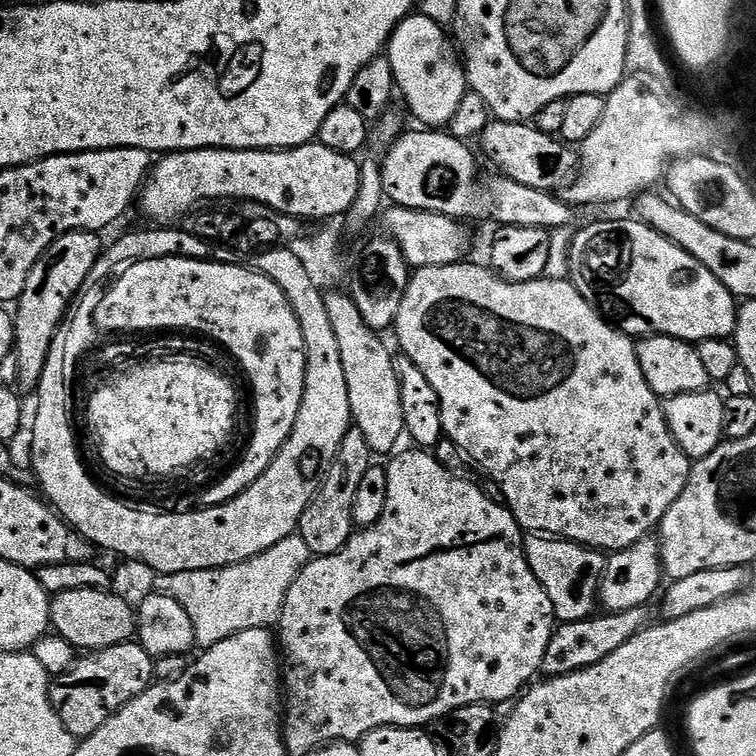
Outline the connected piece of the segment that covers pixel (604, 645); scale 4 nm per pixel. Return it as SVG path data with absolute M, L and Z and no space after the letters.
M649 605L634 606L634 610L622 610L621 612L604 612L593 614L586 620L560 624L550 638L550 646L546 646L546 654L542 658L540 672L545 677L565 676L571 672L577 672L583 668L594 666L602 662L618 646L626 646L630 638L634 638L639 632L653 623L653 609Z

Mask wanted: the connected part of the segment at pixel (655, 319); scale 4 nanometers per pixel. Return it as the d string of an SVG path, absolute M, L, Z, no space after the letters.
M636 218L631 219L632 220L600 220L597 224L586 225L581 232L577 231L575 235L573 235L568 274L572 284L582 294L582 298L586 298L586 302L596 305L600 315L603 316L608 323L633 338L673 336L679 340L687 340L689 342L729 339L736 331L736 314L738 311L737 297L732 296L730 290L726 290L726 286L722 286L722 282L718 282L718 278L714 278L714 274L710 274L710 270L706 270L706 266L702 266L702 262L698 262L690 254L686 254L686 250L682 250L678 245L670 243L664 235L658 230L651 228L650 225L641 224L639 219Z

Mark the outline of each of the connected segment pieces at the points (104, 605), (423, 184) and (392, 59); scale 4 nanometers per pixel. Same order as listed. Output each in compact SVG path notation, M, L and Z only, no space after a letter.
M66 590L51 597L51 627L77 650L95 650L129 643L137 635L137 609L111 590Z
M418 130L420 132L405 131L387 149L386 155L380 164L380 173L384 183L385 197L395 207L413 208L437 212L443 216L450 216L454 220L469 222L468 220L493 220L493 225L503 226L534 226L535 228L567 228L573 222L573 205L567 204L559 195L542 190L534 190L534 186L522 186L522 182L509 180L503 174L496 176L480 176L480 168L472 157L467 143L444 130Z
M419 12L407 16L398 27L392 32L391 38L386 45L386 55L394 72L397 91L403 96L411 114L426 128L444 128L455 111L458 110L459 103L468 91L467 76L465 74L463 61L449 38L445 27L426 18Z

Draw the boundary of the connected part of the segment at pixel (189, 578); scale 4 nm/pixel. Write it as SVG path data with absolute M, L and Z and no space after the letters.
M293 534L270 546L270 550L225 568L157 575L155 591L174 598L190 618L197 645L201 649L212 648L234 634L242 634L242 630L271 629L279 625L286 594L311 559L312 551L306 542Z

